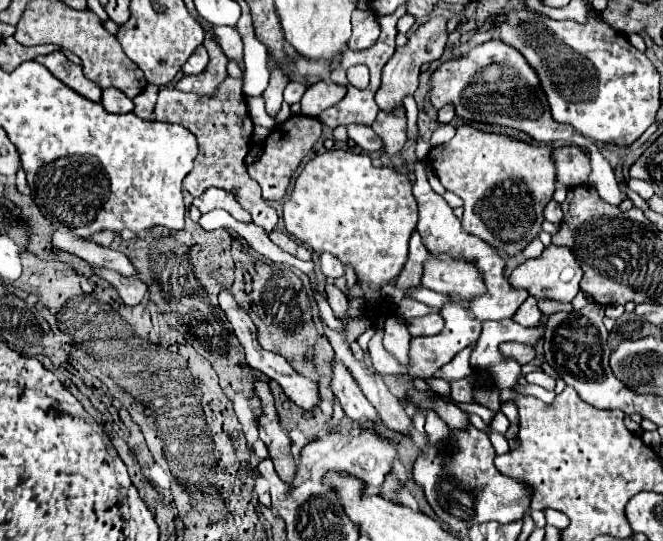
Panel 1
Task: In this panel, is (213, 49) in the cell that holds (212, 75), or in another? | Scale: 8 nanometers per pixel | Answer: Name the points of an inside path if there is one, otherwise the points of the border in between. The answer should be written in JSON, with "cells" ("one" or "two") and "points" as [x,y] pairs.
{"cells":"one","points":[[214,62]]}

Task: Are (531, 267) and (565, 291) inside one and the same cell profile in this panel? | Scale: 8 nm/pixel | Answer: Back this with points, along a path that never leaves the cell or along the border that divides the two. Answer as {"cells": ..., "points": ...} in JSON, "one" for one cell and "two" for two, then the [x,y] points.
{"cells":"one","points":[[547,281]]}

